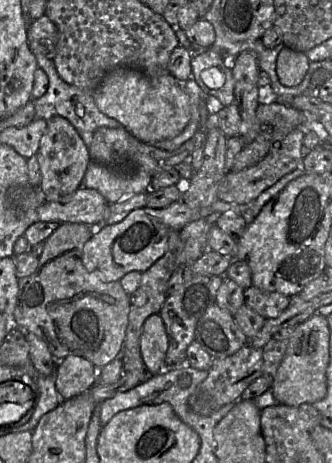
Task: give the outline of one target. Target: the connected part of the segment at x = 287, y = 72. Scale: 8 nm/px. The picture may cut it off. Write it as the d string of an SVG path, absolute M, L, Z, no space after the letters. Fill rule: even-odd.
M285 47L277 57L276 72L284 86L295 87L303 81L309 66L306 53Z

